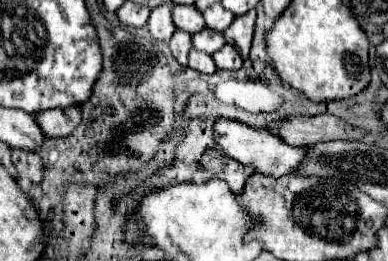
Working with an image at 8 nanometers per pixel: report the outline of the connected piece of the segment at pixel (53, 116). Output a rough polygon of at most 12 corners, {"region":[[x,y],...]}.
{"region":[[45,110],[35,116],[49,138],[65,138],[79,126],[81,110]]}

